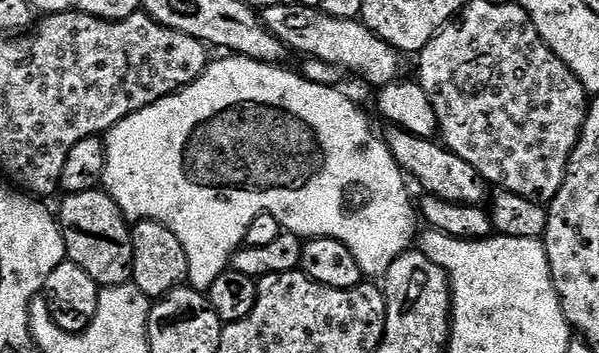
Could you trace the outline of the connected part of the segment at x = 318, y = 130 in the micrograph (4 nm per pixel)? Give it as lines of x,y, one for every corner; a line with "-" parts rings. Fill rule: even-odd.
228,54
227,59
219,59
208,62
206,69
196,80
187,87
163,99
159,99
153,105
117,121
105,133
105,173
101,184
102,190
113,197
115,204
121,209
121,213
129,221
148,219
157,221
181,241
187,258
187,283
196,291
208,292
221,277
221,273
228,270
229,260
240,247
247,242
247,230
253,225
253,217
261,213
275,215
280,228
284,232
307,239
336,239
341,241
357,257
357,265
361,265
364,276
386,276
389,265
398,255
403,254
412,246
411,230
417,223
417,207
411,204
411,195
407,192
408,180
405,172
397,165
393,153
387,148
382,138
375,136
367,115
347,95
342,95
339,87
326,87
325,85
313,85
298,70
286,71
283,65
262,63
256,59
250,59
244,55

